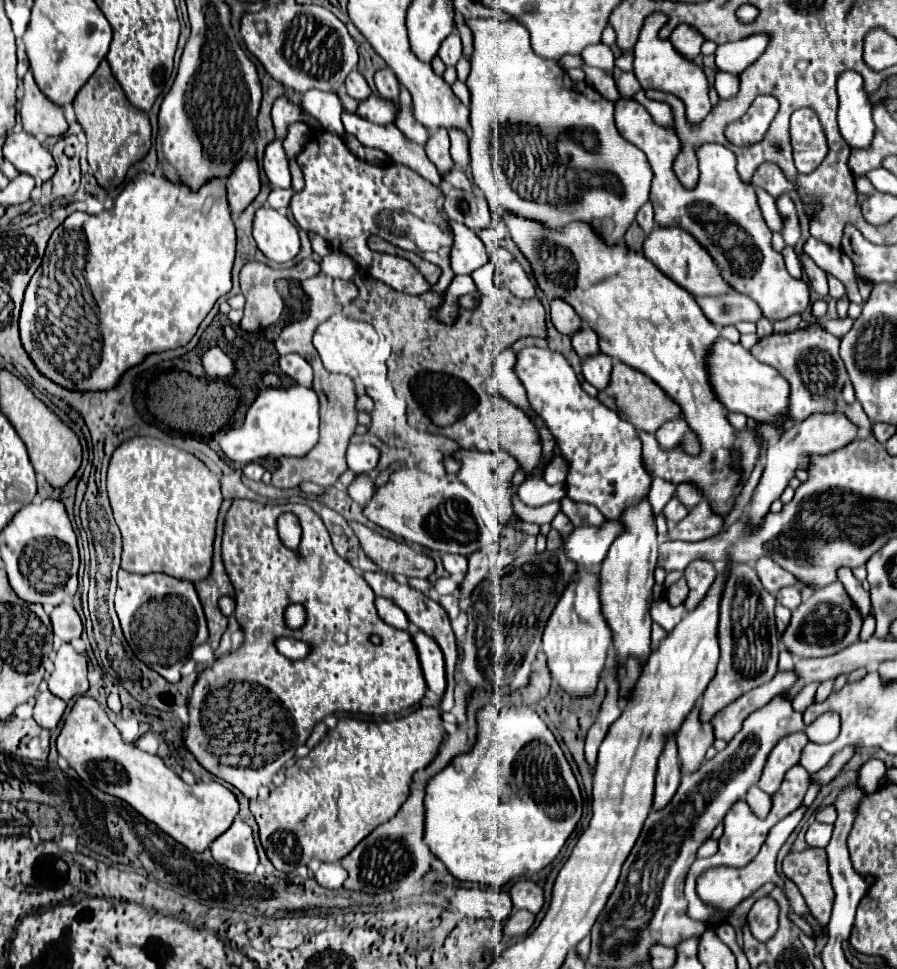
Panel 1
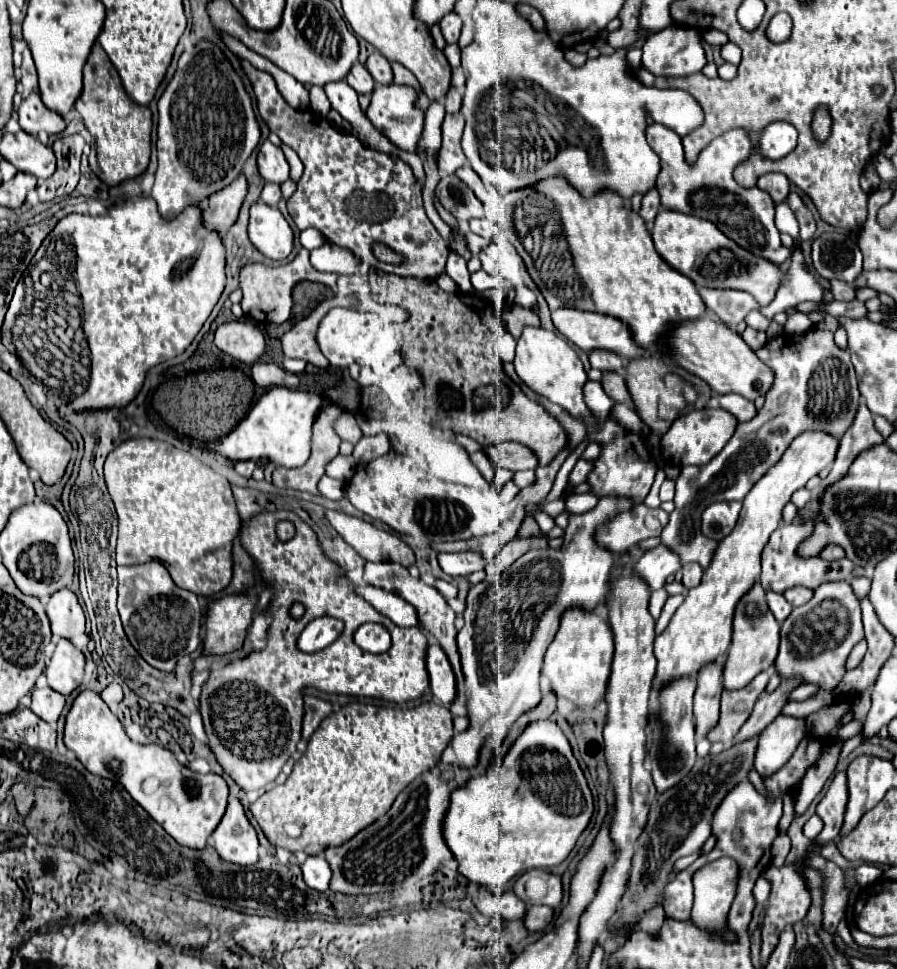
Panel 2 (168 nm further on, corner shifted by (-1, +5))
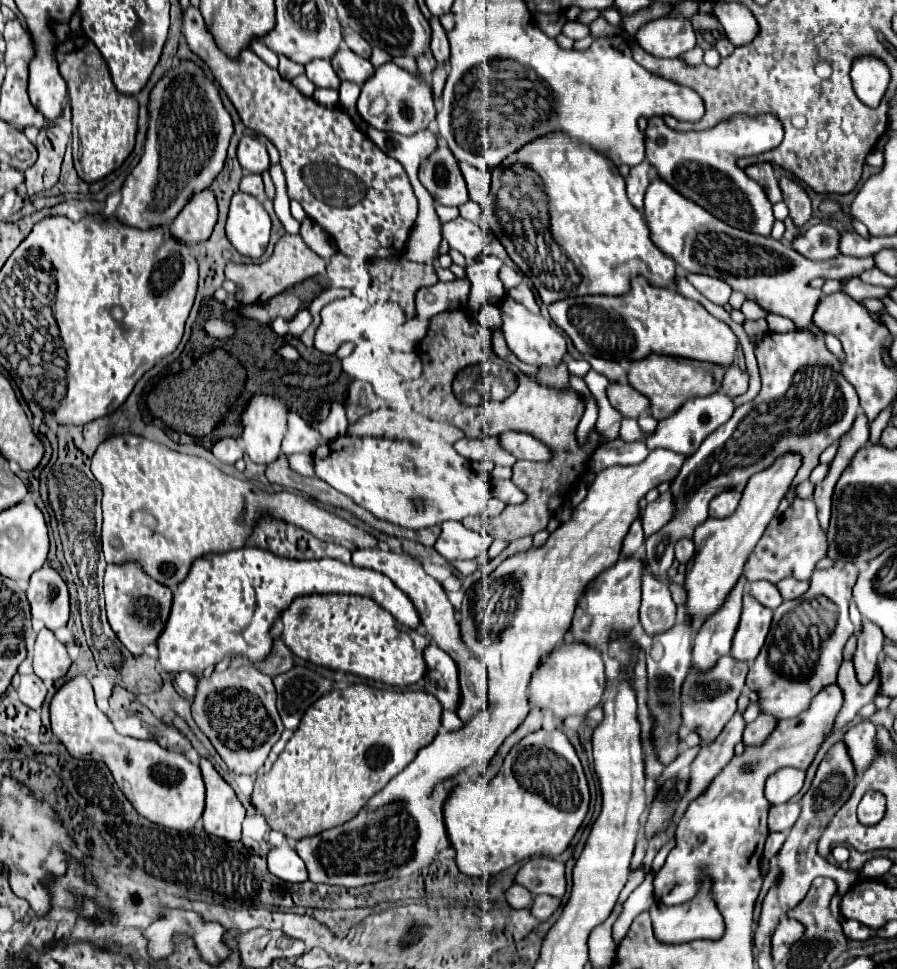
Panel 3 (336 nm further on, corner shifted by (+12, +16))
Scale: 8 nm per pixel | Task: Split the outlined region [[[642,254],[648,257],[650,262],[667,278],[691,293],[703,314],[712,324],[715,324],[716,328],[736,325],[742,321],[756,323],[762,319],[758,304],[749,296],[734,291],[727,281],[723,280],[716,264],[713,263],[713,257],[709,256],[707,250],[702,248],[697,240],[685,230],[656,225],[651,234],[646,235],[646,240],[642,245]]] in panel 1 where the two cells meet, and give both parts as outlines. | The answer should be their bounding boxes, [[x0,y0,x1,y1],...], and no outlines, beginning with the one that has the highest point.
[[642,225,734,299],[696,291,762,329]]

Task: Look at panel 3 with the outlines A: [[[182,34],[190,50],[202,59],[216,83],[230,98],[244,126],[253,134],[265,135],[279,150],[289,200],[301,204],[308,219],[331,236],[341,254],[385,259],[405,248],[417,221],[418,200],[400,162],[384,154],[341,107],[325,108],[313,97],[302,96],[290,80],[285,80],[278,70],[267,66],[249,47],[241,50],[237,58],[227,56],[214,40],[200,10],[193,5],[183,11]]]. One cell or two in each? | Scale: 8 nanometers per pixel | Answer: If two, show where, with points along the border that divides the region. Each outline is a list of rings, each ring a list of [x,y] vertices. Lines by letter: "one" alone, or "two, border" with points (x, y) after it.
A: one

